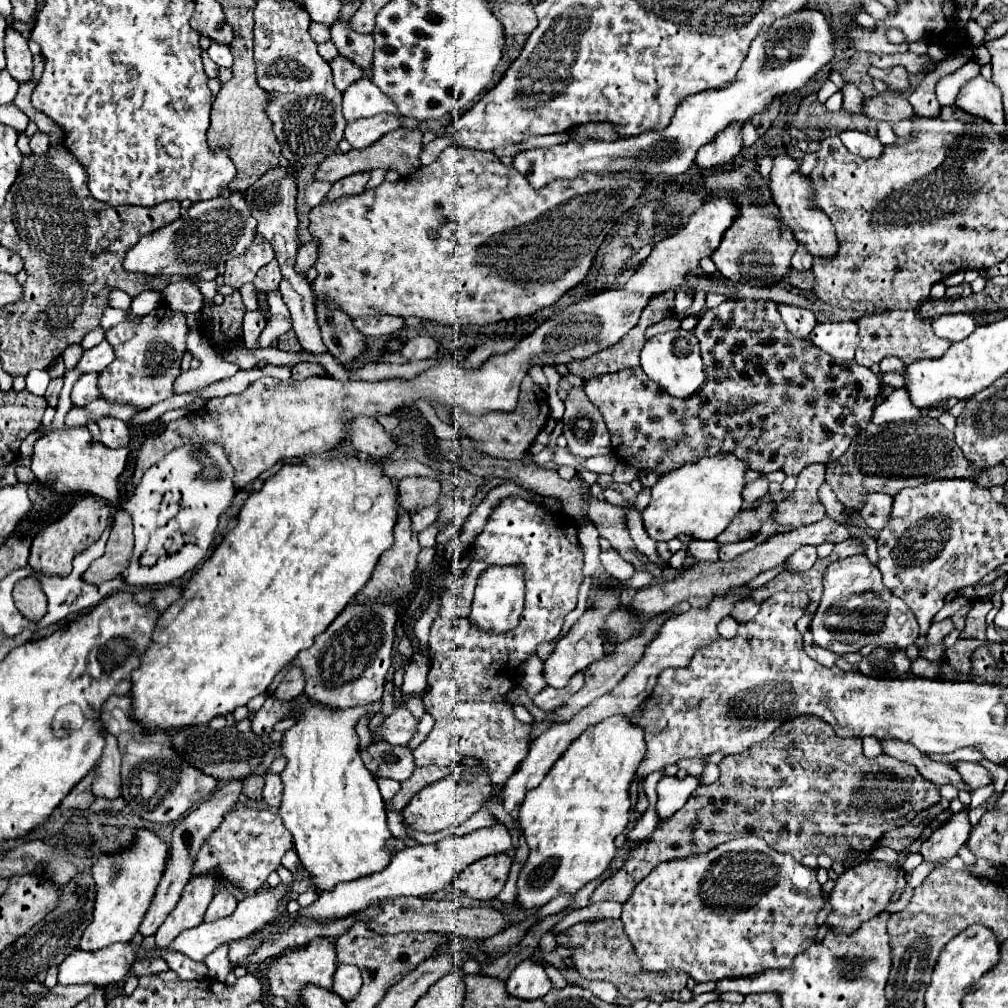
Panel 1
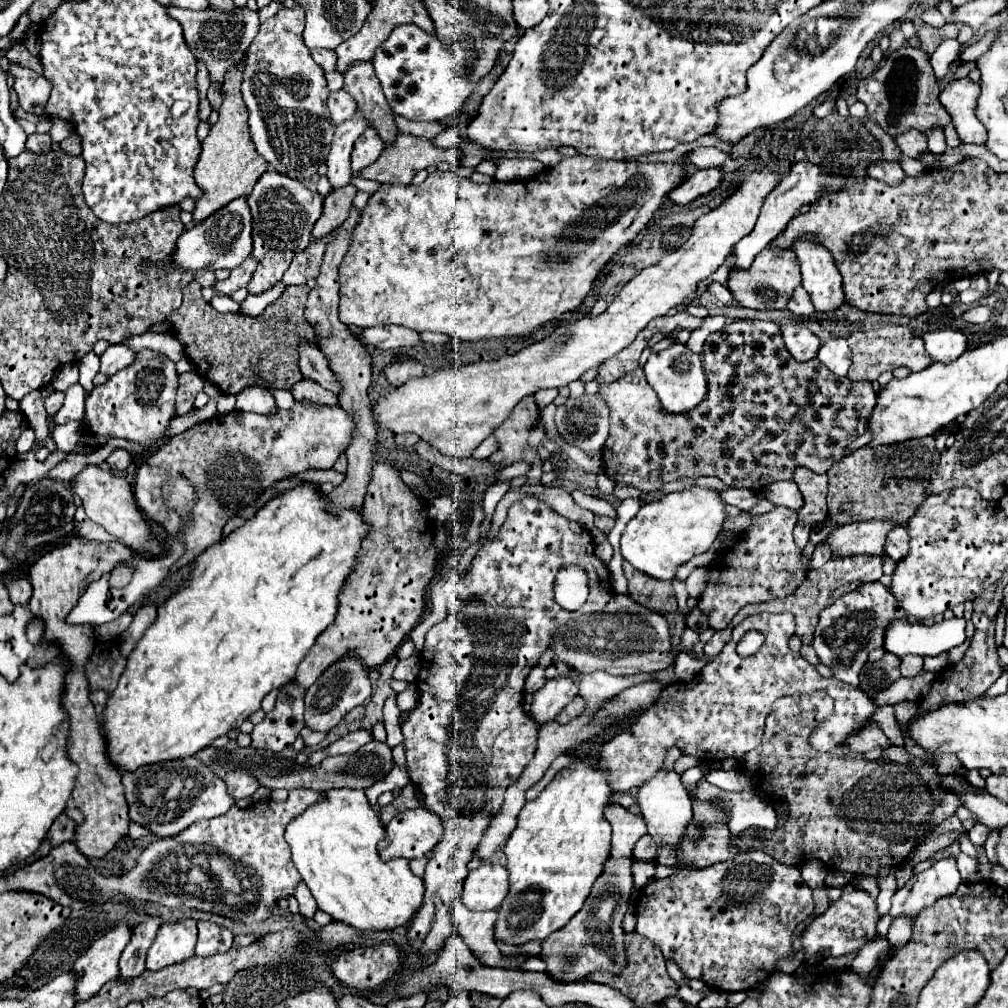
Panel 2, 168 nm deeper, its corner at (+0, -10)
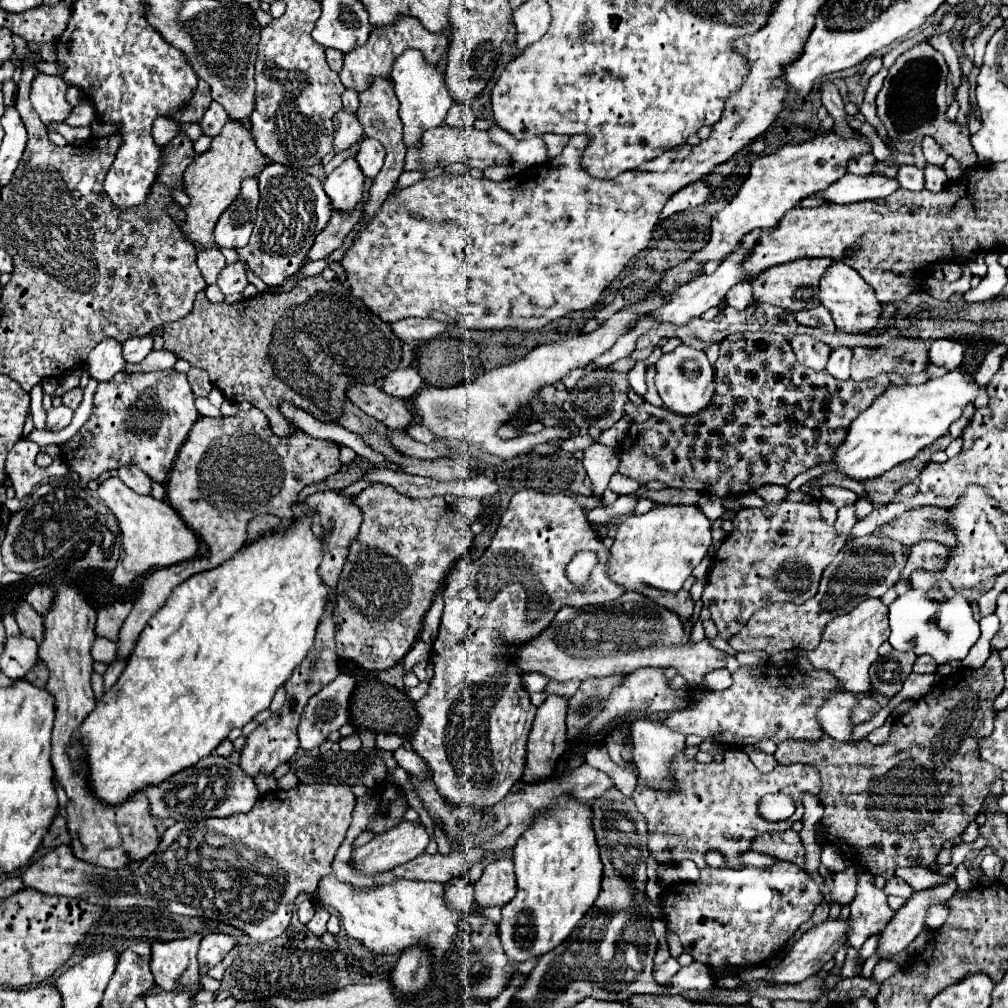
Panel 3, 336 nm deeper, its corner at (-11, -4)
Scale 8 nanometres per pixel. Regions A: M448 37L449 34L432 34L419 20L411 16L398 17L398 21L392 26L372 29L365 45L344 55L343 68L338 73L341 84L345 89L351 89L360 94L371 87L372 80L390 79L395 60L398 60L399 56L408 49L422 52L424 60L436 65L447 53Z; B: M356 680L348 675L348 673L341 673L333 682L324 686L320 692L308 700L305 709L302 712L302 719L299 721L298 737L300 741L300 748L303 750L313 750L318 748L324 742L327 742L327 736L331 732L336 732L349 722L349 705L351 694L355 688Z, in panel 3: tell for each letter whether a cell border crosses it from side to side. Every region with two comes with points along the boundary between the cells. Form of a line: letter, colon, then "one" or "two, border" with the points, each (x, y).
A: one
B: one

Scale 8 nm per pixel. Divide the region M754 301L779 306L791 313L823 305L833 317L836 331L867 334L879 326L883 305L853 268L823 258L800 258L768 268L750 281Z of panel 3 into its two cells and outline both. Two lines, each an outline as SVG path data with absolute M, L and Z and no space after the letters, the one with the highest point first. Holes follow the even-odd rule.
M800 258L788 264L768 268L750 281L754 301L779 306L791 313L816 308L820 305L818 288L824 272L831 267L833 260L823 258Z
M833 261L831 267L827 268L820 281L818 298L820 305L832 315L836 331L850 335L867 334L879 326L883 305L865 280L847 264Z

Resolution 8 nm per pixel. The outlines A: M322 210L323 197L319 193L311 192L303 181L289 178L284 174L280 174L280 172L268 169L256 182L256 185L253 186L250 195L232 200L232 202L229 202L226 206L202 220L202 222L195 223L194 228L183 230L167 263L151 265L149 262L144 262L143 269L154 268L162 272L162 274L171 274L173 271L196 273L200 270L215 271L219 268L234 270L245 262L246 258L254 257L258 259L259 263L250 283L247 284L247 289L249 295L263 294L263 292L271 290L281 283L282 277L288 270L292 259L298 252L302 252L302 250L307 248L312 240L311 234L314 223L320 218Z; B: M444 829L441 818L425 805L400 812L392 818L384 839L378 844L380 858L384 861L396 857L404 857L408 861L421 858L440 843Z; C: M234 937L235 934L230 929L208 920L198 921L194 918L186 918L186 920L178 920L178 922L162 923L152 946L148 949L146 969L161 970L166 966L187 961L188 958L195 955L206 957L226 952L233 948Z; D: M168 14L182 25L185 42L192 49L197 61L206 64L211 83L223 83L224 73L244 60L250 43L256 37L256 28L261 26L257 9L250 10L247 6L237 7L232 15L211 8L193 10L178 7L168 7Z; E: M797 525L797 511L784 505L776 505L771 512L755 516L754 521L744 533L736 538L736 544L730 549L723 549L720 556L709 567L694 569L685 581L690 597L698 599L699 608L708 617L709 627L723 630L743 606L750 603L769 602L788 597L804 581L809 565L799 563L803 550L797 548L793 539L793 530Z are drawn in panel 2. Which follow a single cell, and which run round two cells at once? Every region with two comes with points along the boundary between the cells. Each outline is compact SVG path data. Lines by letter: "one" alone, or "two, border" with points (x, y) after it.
A: two, border (247, 197), (246, 201), (251, 214), (251, 256)
B: one
C: two, border (199, 921), (196, 924), (195, 954)
D: one
E: two, border (709, 567), (707, 583), (699, 595), (699, 599)

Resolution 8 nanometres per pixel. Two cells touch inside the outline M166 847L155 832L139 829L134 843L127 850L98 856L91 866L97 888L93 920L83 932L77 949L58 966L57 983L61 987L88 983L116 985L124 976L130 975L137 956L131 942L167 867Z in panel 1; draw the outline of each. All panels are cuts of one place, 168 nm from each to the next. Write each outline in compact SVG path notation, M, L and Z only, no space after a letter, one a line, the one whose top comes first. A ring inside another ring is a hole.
M139 829L134 843L127 850L98 856L91 866L97 888L93 920L83 932L77 949L94 952L117 943L126 946L132 942L167 867L166 847L155 832Z
M117 943L94 952L74 949L58 966L57 983L61 987L88 983L98 984L99 986L119 984L124 976L130 975L130 970L133 969L132 966L135 964L137 953L133 951L132 946L131 943L127 943L126 946Z

